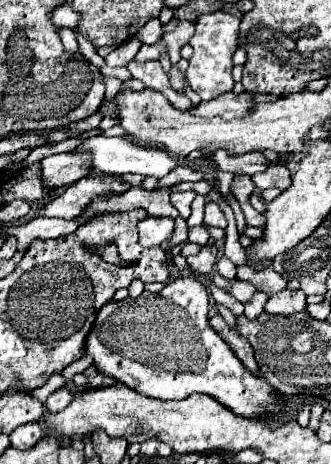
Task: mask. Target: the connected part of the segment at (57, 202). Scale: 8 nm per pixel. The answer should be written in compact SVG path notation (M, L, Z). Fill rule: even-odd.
M81 178L79 182L71 184L63 194L55 196L51 202L47 202L37 216L41 218L65 218L71 220L83 212L83 208L95 198L103 194L121 194L129 190L131 186L127 182L115 180L115 178Z

